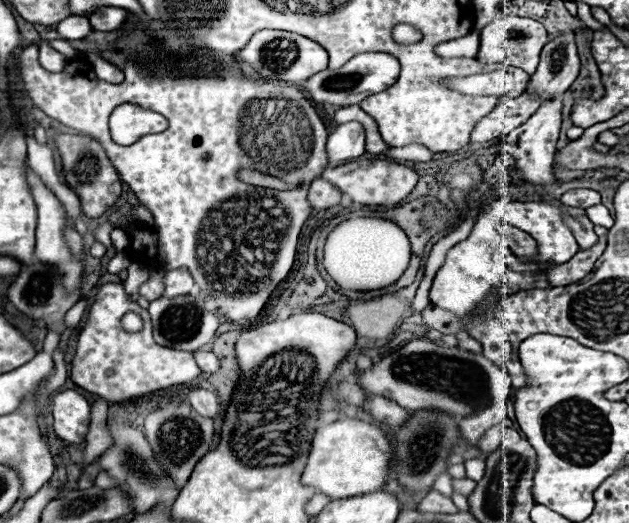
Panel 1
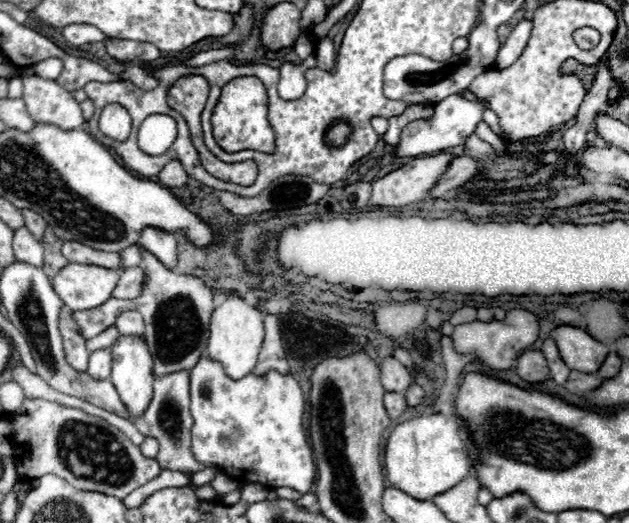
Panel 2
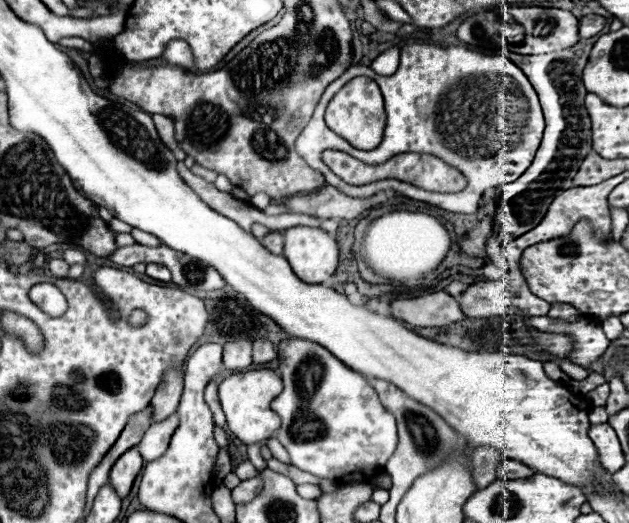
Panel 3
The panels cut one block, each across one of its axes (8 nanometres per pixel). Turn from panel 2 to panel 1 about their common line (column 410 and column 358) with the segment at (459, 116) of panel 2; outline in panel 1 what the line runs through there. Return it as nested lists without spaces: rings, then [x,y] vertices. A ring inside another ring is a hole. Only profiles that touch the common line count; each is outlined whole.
[[[346,122],[340,124],[330,136],[328,136],[328,158],[330,164],[342,164],[348,160],[354,160],[362,156],[364,150],[364,128],[360,122]]]

